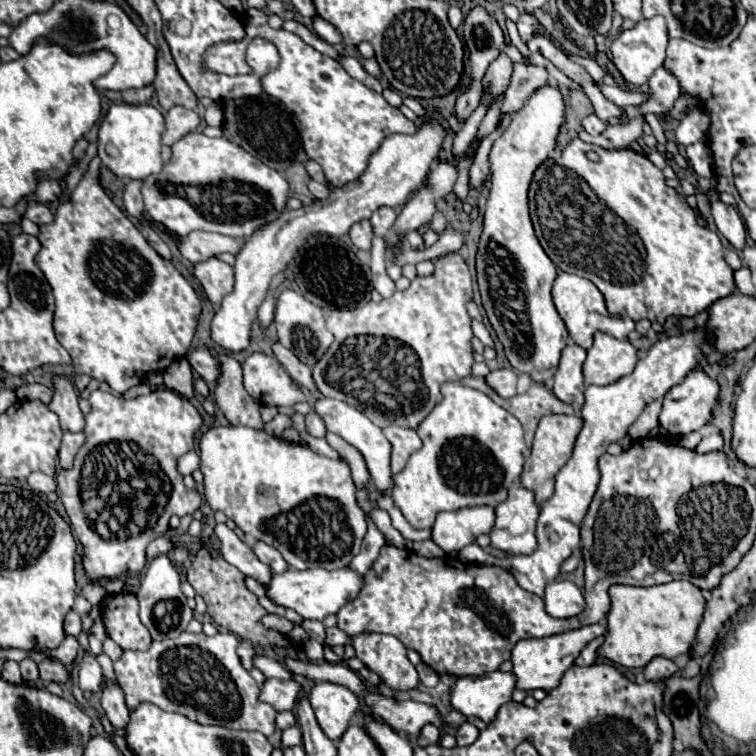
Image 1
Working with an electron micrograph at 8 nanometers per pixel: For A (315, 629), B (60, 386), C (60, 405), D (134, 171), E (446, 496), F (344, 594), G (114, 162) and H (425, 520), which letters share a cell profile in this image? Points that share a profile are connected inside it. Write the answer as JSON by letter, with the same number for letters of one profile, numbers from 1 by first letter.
{"A":1,"B":2,"C":2,"D":3,"E":4,"F":5,"G":3,"H":4}

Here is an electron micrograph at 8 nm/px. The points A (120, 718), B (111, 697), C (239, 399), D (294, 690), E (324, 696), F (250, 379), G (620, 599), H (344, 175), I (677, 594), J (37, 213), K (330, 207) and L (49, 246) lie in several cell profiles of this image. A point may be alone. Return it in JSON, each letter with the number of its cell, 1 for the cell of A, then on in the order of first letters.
{"A":1,"B":1,"C":2,"D":3,"E":4,"F":5,"G":6,"H":7,"I":6,"J":8,"K":9,"L":10}

